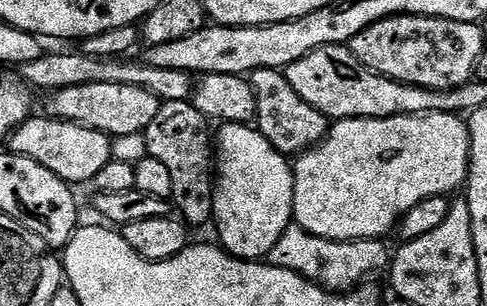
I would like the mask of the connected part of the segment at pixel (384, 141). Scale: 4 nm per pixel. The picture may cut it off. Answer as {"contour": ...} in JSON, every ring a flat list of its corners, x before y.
{"contour":[[428,112,425,116,391,116,381,120,337,120,328,129,327,136,321,144,309,148,307,152,295,157,294,171,294,206,292,214,294,222,302,230,327,240,378,240,387,237,387,232,397,227,398,222,418,202,431,196,448,196,456,187,463,185,468,179,468,159,470,158,470,138,468,125,459,115,450,112]]}

